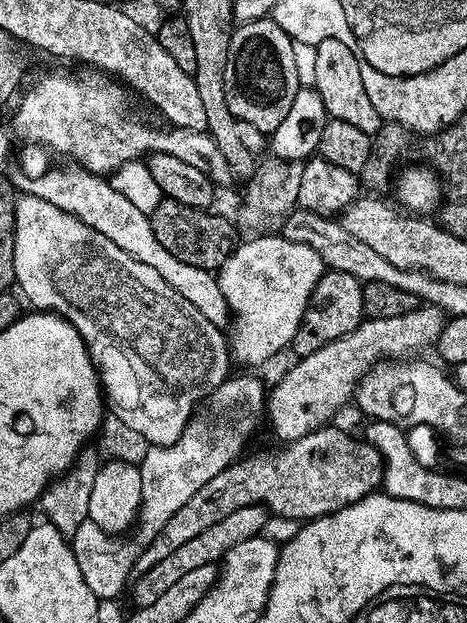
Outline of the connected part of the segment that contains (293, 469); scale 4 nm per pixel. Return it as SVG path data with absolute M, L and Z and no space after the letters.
M325 425L301 439L291 440L285 446L288 448L277 455L259 454L253 458L256 487L252 487L252 471L244 471L237 461L209 481L208 491L216 495L216 491L224 487L224 479L232 483L232 475L236 475L236 479L240 479L240 483L236 483L236 491L240 491L240 495L232 495L232 499L236 499L238 509L242 509L240 503L247 507L259 505L273 516L299 521L317 519L365 499L383 484L384 458L367 441L355 443L346 432L332 426Z

